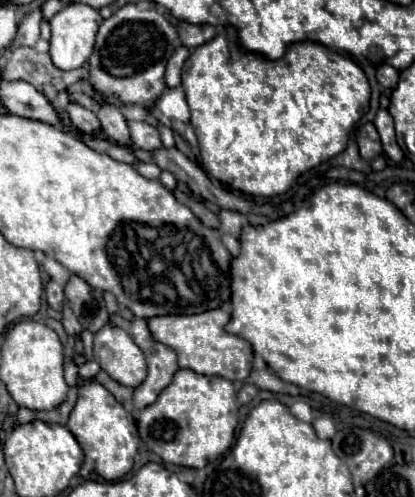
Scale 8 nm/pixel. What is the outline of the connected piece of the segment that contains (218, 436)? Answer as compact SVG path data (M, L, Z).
M178 370L158 400L146 406L138 418L138 430L144 444L168 464L204 468L226 454L236 432L236 390L222 376L204 376L192 370Z

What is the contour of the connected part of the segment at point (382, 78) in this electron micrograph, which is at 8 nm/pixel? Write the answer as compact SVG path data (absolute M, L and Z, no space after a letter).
M382 64L382 66L376 68L376 80L384 88L394 88L396 82L398 82L398 70L390 64Z

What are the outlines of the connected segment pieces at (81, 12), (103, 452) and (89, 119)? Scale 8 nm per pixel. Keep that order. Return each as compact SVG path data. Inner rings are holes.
M64 4L64 8L50 20L50 28L52 28L52 38L50 38L50 56L52 62L60 68L60 70L74 70L86 64L86 60L92 54L94 48L94 40L96 40L96 32L98 26L102 22L102 16L98 10L94 10L88 4Z
M88 382L78 388L78 400L70 412L66 426L76 436L86 458L94 460L94 468L104 480L120 480L132 470L138 440L130 430L130 420L124 406L102 384Z
M68 102L66 104L66 112L70 116L70 122L78 128L78 130L84 130L84 132L94 132L100 128L100 122L96 118L94 112L86 110L84 106L76 104L76 102Z

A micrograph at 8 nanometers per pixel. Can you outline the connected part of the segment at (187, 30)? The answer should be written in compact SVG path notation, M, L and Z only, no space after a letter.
M180 22L180 28L182 30L178 30L178 36L186 48L196 48L216 36L216 26L212 26L212 24L196 26L190 22Z

